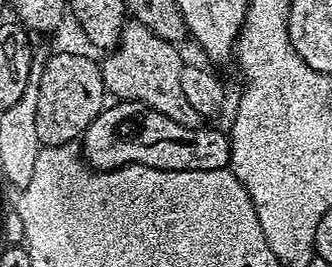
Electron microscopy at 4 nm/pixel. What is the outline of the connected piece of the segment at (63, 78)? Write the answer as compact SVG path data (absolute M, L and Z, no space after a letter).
M61 51L45 60L39 81L39 103L36 113L38 137L46 147L58 147L80 140L95 117L106 106L107 92L100 62L73 51Z

